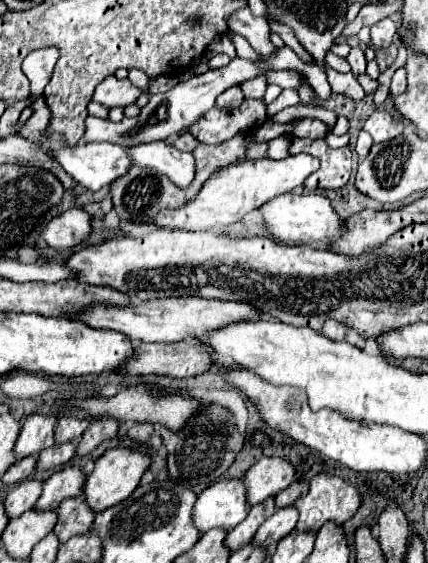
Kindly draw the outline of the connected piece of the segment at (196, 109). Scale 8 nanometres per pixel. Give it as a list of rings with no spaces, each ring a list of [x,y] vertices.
[[[285,46],[285,48],[279,48],[275,56],[269,56],[269,58],[261,56],[259,64],[255,64],[251,60],[245,60],[245,58],[233,58],[229,62],[229,66],[225,66],[225,68],[207,70],[205,74],[199,74],[199,76],[195,74],[193,78],[173,86],[169,92],[151,94],[149,102],[141,108],[139,116],[135,116],[135,118],[123,118],[121,122],[111,122],[111,120],[101,120],[101,118],[89,116],[85,120],[85,134],[83,134],[81,142],[111,142],[111,144],[119,144],[119,146],[137,146],[137,144],[143,144],[143,142],[167,140],[171,136],[181,134],[185,128],[193,126],[205,112],[209,112],[215,106],[217,96],[221,92],[225,92],[229,86],[241,84],[241,82],[245,82],[245,80],[249,80],[249,78],[253,78],[253,76],[257,76],[265,70],[295,70],[295,72],[301,72],[309,78],[311,86],[315,88],[315,92],[321,100],[329,100],[329,96],[331,96],[331,88],[329,88],[325,70],[317,64],[303,64],[301,58],[289,46]]]

